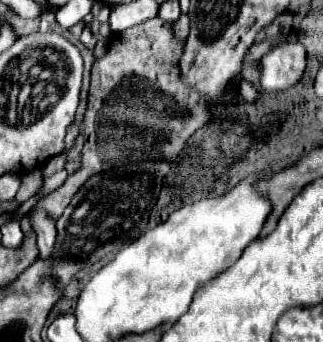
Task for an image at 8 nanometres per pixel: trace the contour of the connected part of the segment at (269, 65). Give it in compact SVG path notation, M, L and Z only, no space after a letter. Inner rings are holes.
M288 41L274 47L262 57L260 85L268 93L278 93L294 87L306 69L306 51L300 41Z

